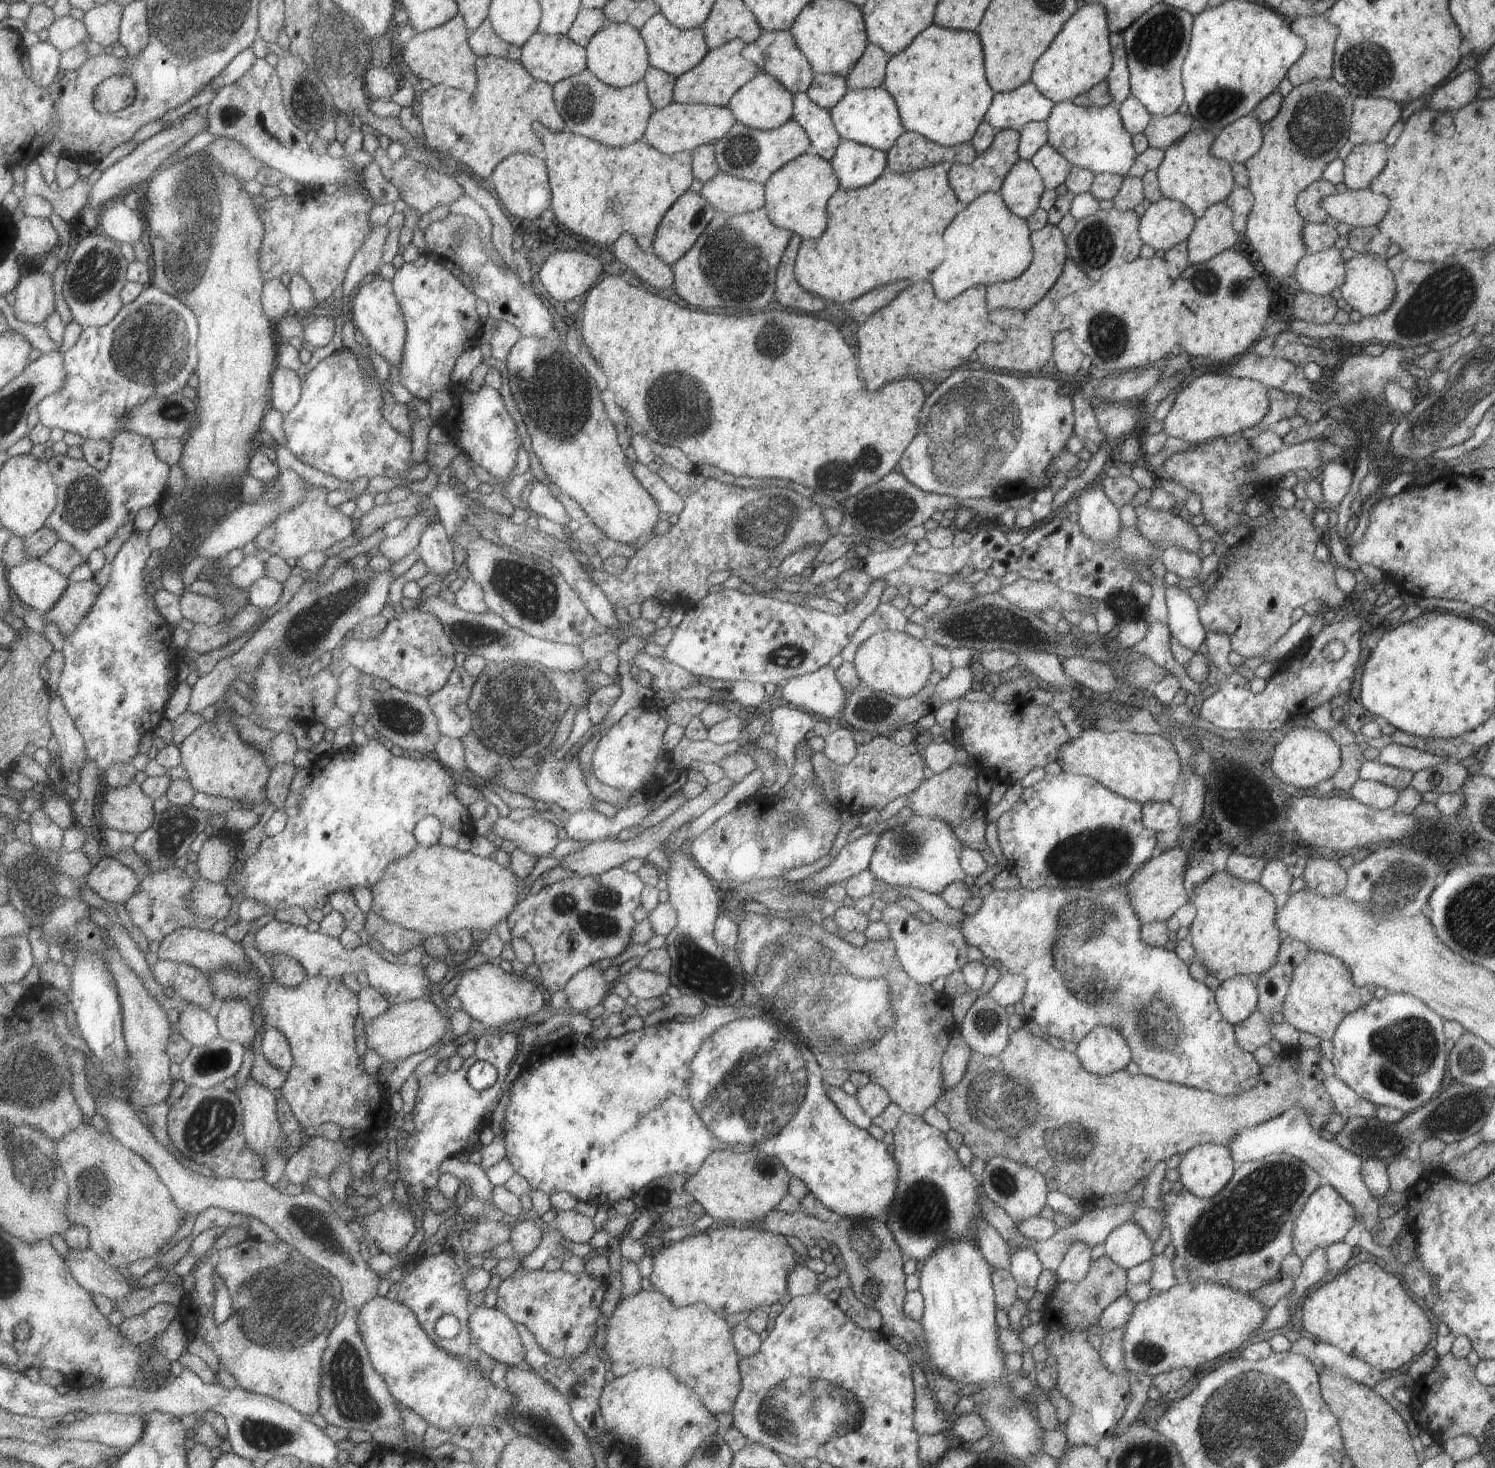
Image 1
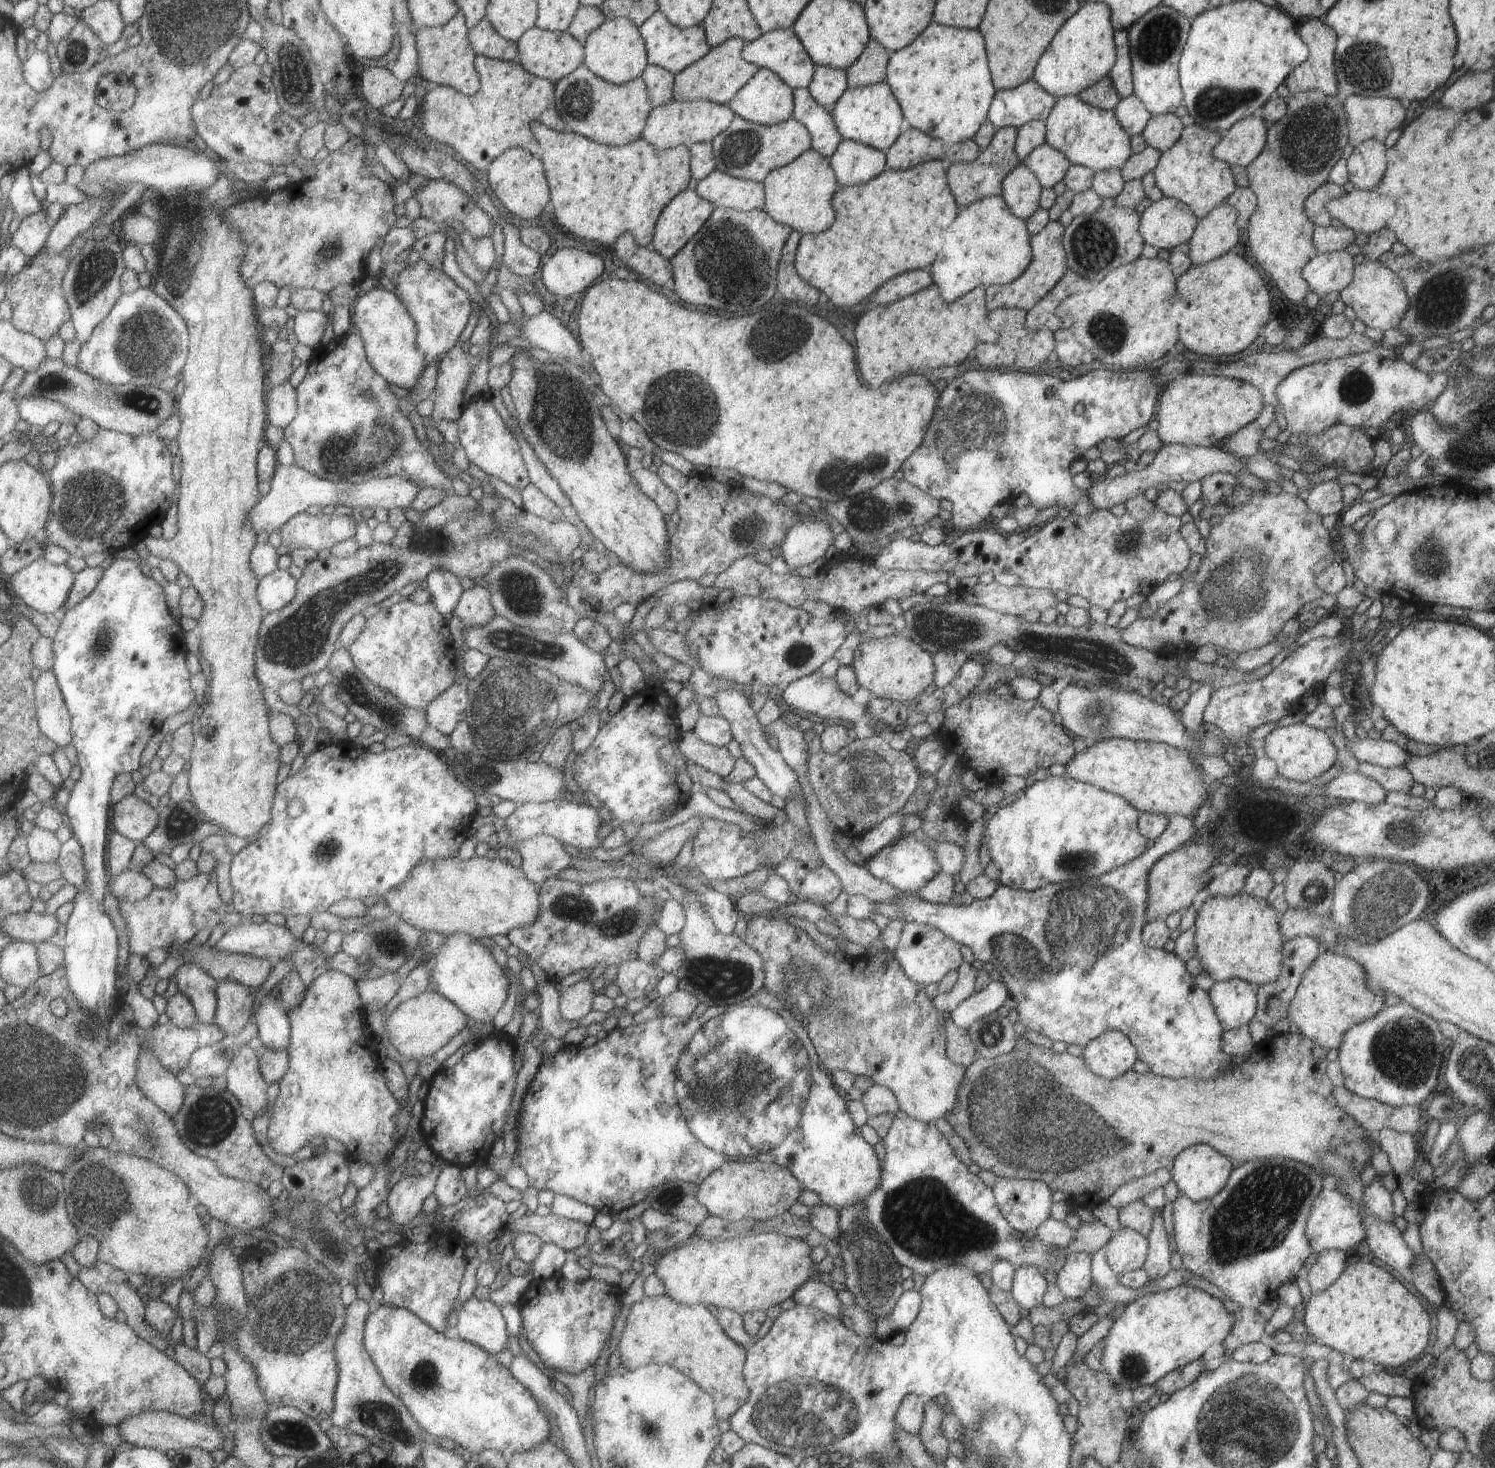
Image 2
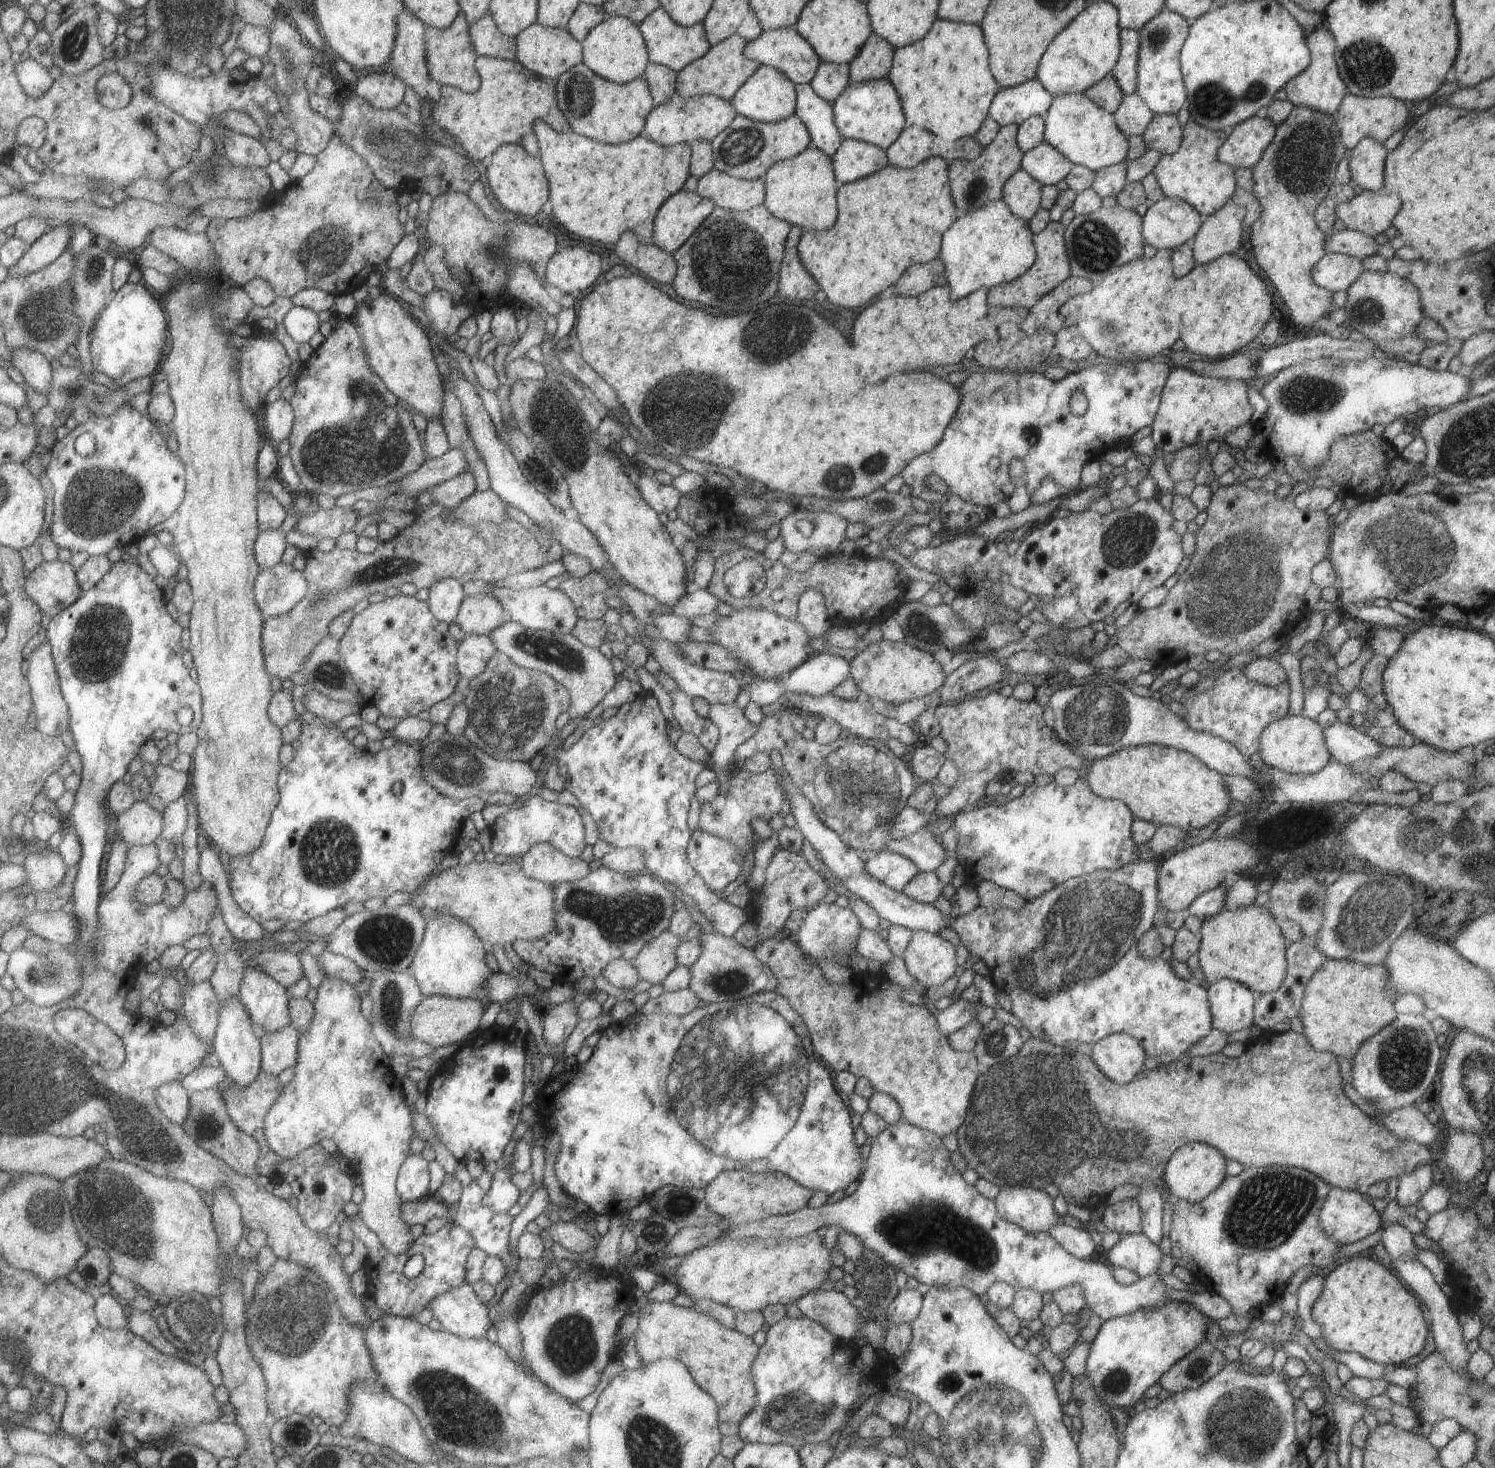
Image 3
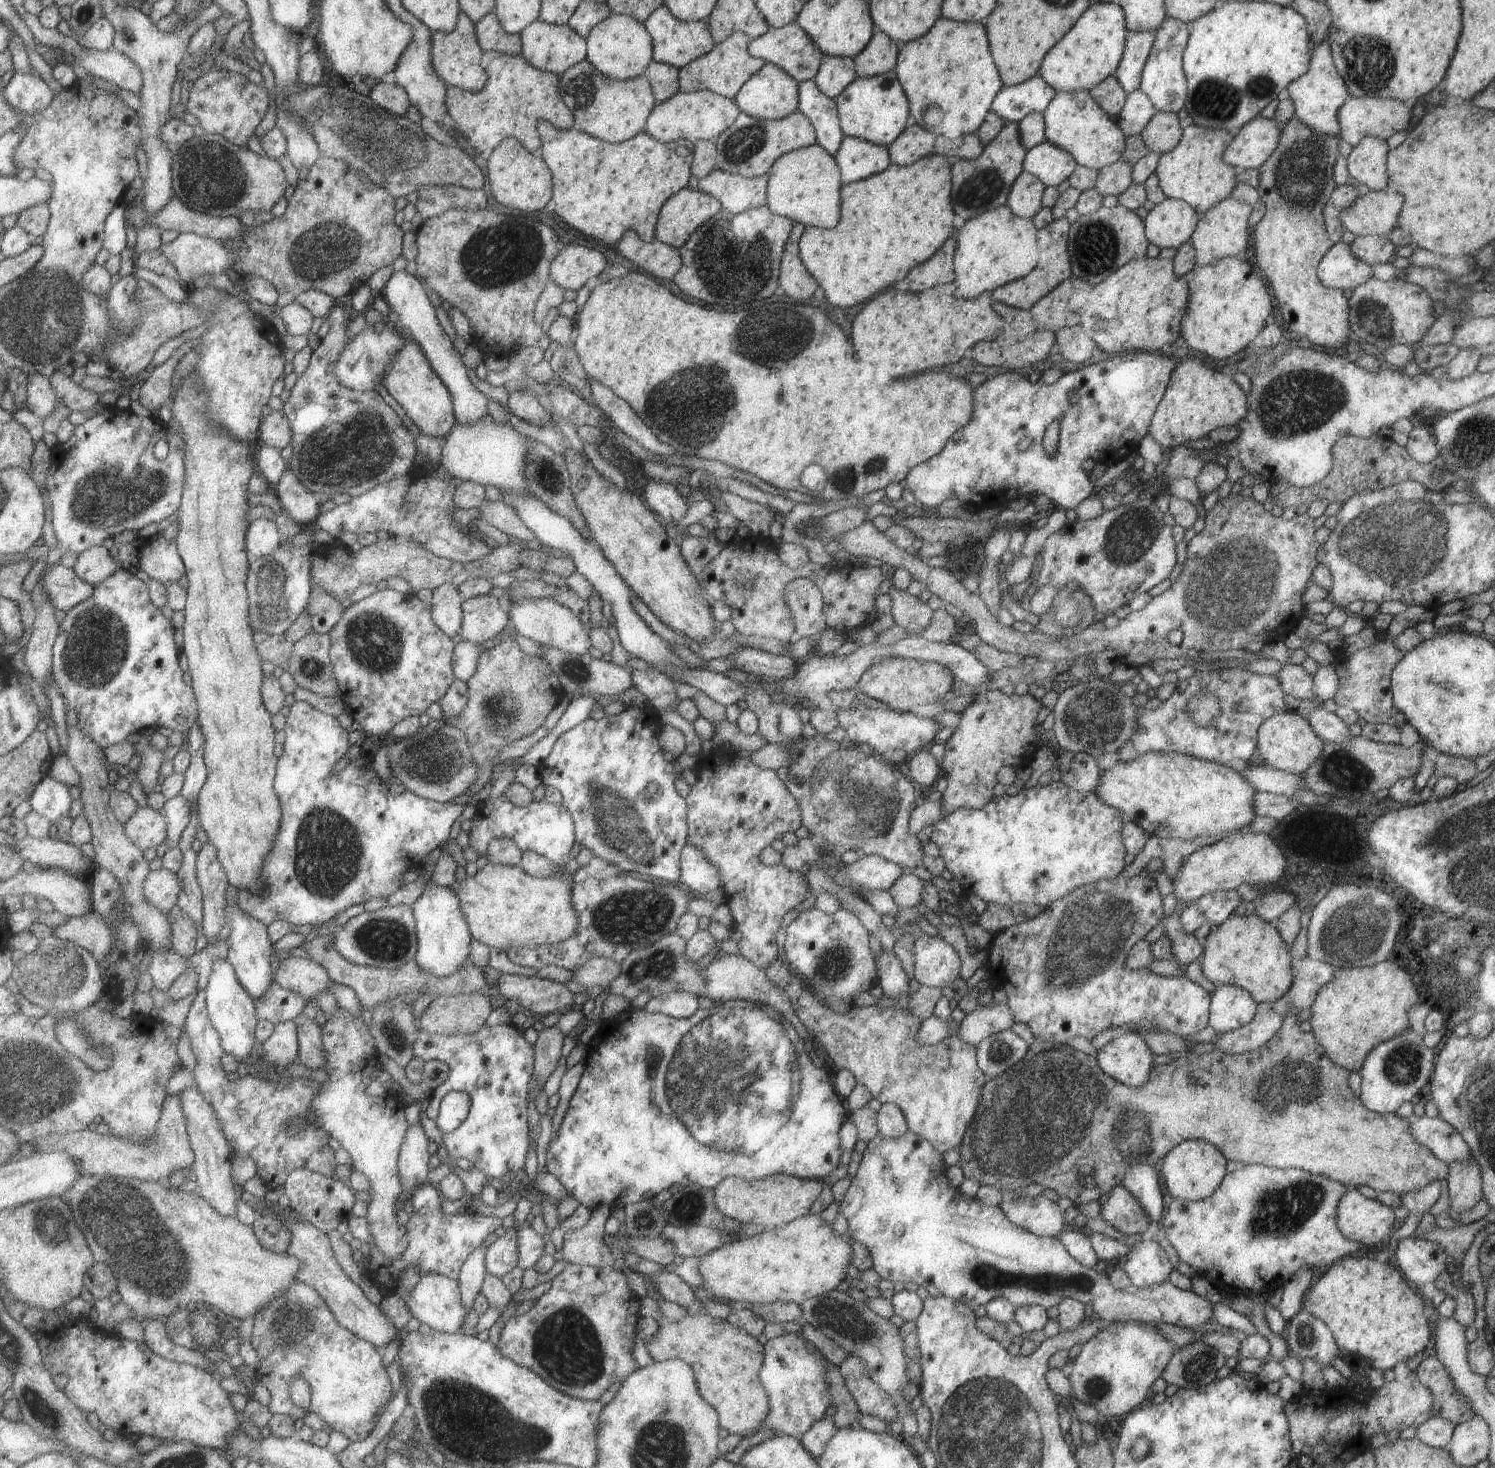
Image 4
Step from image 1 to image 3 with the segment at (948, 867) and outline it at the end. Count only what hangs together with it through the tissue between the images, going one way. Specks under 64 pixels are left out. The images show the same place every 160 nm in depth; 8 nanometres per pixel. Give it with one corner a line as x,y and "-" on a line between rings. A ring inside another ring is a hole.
891,851
870,854
864,869
885,886
901,891
920,871
906,856

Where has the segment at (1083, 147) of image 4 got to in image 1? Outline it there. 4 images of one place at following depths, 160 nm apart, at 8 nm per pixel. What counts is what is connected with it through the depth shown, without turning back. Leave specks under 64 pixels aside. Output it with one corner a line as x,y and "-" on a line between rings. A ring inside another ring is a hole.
1069,100
1055,103
1045,120
1047,144
1050,145
1072,167
1098,173
1127,175
1127,170
1135,161
1136,151
1119,117
1117,107
1109,106
1081,107

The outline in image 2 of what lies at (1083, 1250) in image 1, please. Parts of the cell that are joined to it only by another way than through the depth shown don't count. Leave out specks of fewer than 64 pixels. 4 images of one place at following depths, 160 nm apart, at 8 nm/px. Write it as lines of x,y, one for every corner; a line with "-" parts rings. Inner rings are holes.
1067,1252
1063,1266
1055,1274
1057,1289
1065,1300
1080,1299
1091,1288
1090,1264
1091,1258
1088,1253

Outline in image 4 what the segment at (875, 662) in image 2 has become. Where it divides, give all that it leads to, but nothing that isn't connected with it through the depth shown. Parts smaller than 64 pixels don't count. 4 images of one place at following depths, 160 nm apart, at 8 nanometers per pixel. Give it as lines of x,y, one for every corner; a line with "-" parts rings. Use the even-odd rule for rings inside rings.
887,657
867,667
861,674
855,688
869,698
880,700
894,711
906,712
915,704
937,702
950,696
952,672
938,662
920,661
901,657

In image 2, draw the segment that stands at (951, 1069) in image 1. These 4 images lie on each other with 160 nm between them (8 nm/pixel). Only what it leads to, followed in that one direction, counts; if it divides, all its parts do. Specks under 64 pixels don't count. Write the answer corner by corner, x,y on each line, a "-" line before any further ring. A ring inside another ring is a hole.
946,1014
943,1020
943,1028
946,1040
945,1055
953,1064
959,1064
963,1068
968,1068
977,1059
969,1034
963,1028
957,1028
951,1021
949,1014

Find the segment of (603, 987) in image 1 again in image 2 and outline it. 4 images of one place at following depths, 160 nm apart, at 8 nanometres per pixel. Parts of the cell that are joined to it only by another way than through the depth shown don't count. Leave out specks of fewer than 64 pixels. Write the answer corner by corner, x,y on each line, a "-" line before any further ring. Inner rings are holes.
579,980
559,991
559,1014
567,1022
577,1022
591,1012
594,990
589,980

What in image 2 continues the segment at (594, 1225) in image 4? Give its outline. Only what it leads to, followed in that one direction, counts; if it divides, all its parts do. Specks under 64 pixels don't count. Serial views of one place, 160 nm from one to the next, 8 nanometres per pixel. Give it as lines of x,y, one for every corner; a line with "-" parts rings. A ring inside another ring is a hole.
525,1213
519,1220
508,1225
508,1230
513,1230
517,1235
535,1234
542,1243
555,1244
570,1253
587,1240
588,1227
581,1222
568,1220
552,1213
545,1217

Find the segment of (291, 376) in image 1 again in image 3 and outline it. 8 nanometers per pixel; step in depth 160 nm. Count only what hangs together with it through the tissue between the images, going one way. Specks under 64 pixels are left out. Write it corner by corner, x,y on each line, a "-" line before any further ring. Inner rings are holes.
281,396
263,408
263,428
267,438
273,445
288,438
293,419
294,414
290,402
285,401

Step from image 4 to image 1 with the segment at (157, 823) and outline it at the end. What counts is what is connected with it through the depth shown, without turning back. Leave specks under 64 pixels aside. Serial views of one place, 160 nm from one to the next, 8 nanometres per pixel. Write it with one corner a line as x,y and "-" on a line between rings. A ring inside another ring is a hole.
137,782
125,788
109,787
109,792
101,795
100,812
107,827
139,836
156,822
153,798

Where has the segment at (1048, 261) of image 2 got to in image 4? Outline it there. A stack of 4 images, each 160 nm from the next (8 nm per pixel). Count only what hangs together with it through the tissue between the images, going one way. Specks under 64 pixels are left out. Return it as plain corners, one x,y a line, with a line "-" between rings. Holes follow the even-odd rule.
1063,217
1062,219
1053,219
1044,227
1036,229
1037,264
1029,271
1029,274
994,288
990,292
991,300
1002,302
1007,306
1023,309
1024,311
1030,311
1040,298
1043,298
1055,286
1069,278
1072,275
1066,247
1069,227
1069,222

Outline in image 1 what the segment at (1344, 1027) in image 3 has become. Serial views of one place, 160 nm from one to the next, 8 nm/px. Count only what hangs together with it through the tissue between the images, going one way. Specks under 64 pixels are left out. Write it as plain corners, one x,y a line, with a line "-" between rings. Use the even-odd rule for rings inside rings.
1309,951
1293,970
1289,990
1280,1011
1283,1013
1284,1022
1299,1032
1311,1034
1320,1041
1331,1041
1337,1024
1346,1015
1374,1000
1374,990
1375,987
1371,985
1361,988
1353,986
1351,974
1339,958
1320,951

